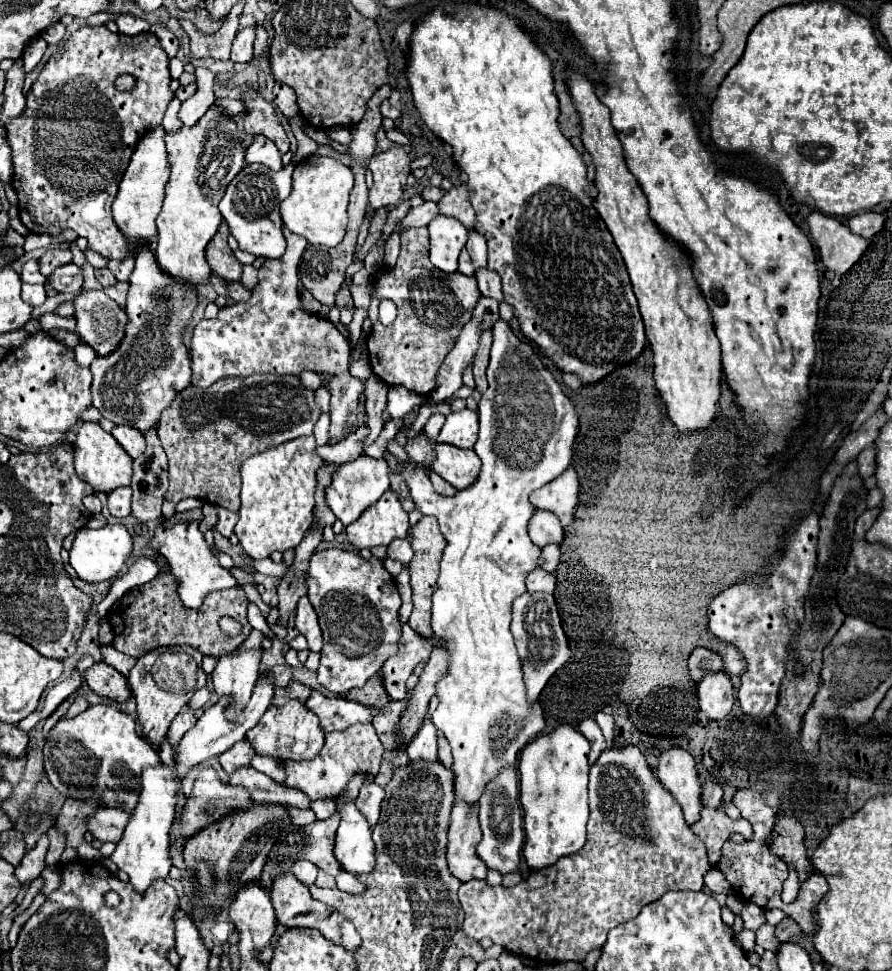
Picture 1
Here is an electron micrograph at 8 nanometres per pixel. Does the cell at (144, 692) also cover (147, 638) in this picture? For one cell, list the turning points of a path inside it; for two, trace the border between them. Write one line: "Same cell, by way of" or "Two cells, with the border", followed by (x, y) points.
Two cells, with the border (137, 659), (139, 659), (139, 657), (142, 657), (145, 653), (150, 653), (155, 649), (163, 649)

